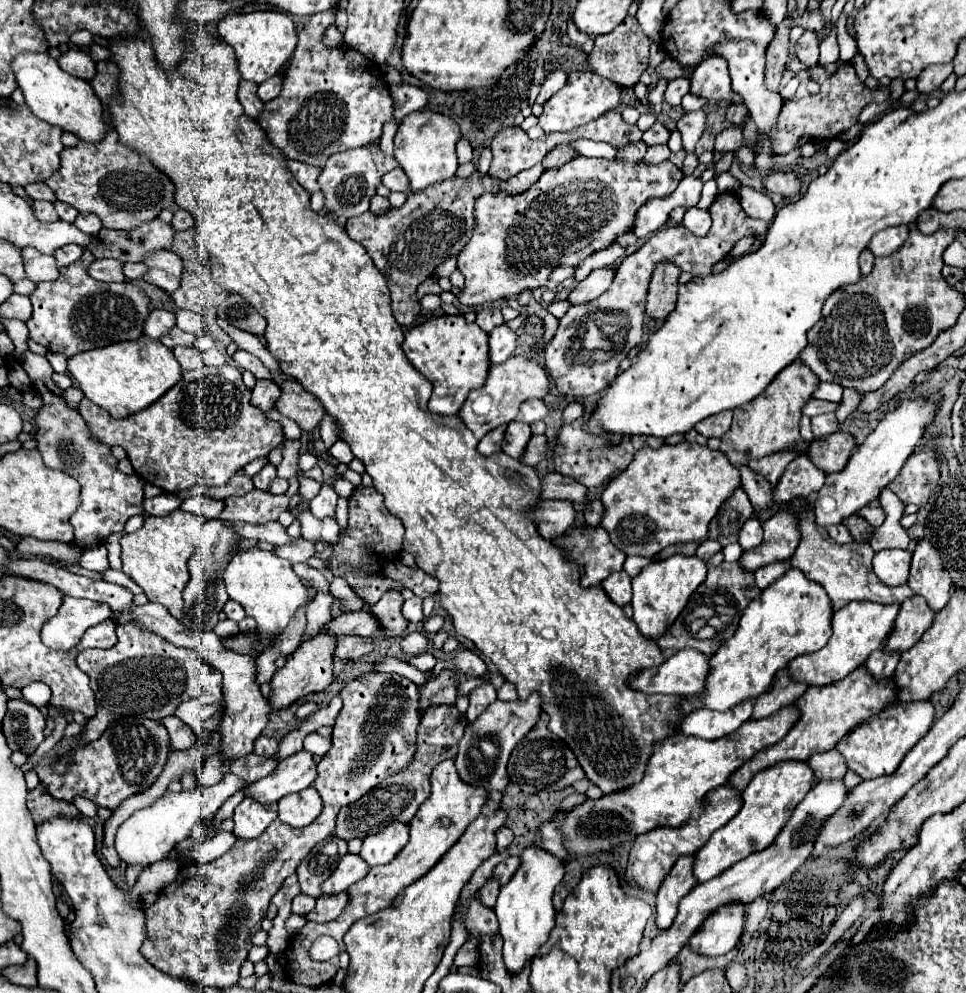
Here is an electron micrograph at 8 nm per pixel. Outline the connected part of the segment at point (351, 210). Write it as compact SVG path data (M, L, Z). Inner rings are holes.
M377 144L333 154L319 176L319 186L321 186L321 192L325 194L325 210L345 218L361 216L363 212L369 210L369 200L375 194L375 188L381 184L381 176L393 170L395 166L397 166L397 160L391 156L385 156Z

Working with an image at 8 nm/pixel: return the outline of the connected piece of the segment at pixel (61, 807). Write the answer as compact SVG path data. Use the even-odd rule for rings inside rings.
M39 784L33 792L27 796L27 808L35 820L35 824L41 824L53 816L79 816L79 810L71 802L55 800L49 792L45 792L45 786Z

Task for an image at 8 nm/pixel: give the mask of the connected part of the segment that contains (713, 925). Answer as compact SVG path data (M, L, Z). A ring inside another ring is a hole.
M729 906L729 910L721 910L721 914L713 914L697 934L689 940L689 948L695 954L717 958L733 950L741 936L745 924L745 908L743 906Z

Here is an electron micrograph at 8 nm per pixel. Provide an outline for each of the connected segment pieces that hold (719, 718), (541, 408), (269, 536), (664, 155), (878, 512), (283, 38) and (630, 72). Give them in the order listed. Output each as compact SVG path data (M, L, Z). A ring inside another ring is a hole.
M741 702L725 712L695 710L681 722L681 732L685 736L697 736L703 740L717 740L735 732L743 722L751 718L753 702Z
M525 400L521 404L521 410L517 414L517 422L525 422L525 424L531 424L531 422L537 422L537 420L545 420L545 416L549 414L549 408L545 406L543 400Z
M235 522L235 528L239 528L239 534L247 540L255 540L255 542L269 542L273 546L281 546L287 544L291 538L285 532L285 526L281 522L269 522L265 526L253 526L253 524L241 524Z
M667 144L663 146L649 146L647 148L647 154L645 154L645 162L647 164L657 164L657 162L663 162L671 156L671 150Z
M871 505L861 508L861 510L857 512L857 515L867 520L874 528L881 526L886 517L883 509L880 506Z
M259 10L259 12L251 12L251 14L227 14L225 18L221 18L217 22L217 36L235 50L235 58L237 58L241 78L243 80L253 80L255 84L261 84L267 78L275 76L297 46L297 32L295 32L293 20L283 12L271 12L271 10L267 10L267 12Z
M627 16L625 22L621 22L621 26L617 26L617 30L595 38L595 46L589 54L589 64L591 64L593 72L597 72L621 86L633 86L639 82L639 76L649 66L649 44L651 42L645 36L645 32L641 30L637 16Z

